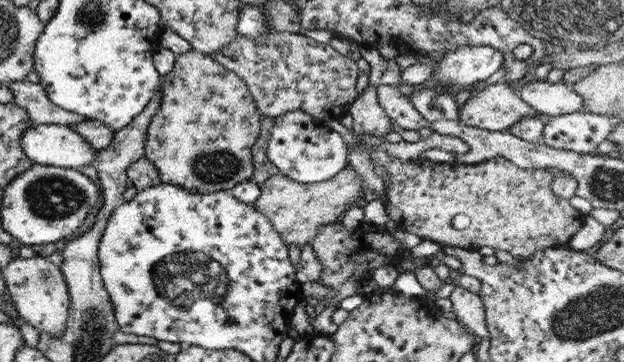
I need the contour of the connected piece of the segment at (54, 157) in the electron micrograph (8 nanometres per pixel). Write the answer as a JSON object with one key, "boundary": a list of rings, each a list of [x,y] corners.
{"boundary":[[[34,124],[24,129],[20,146],[34,164],[79,169],[92,165],[96,151],[70,127]]]}

